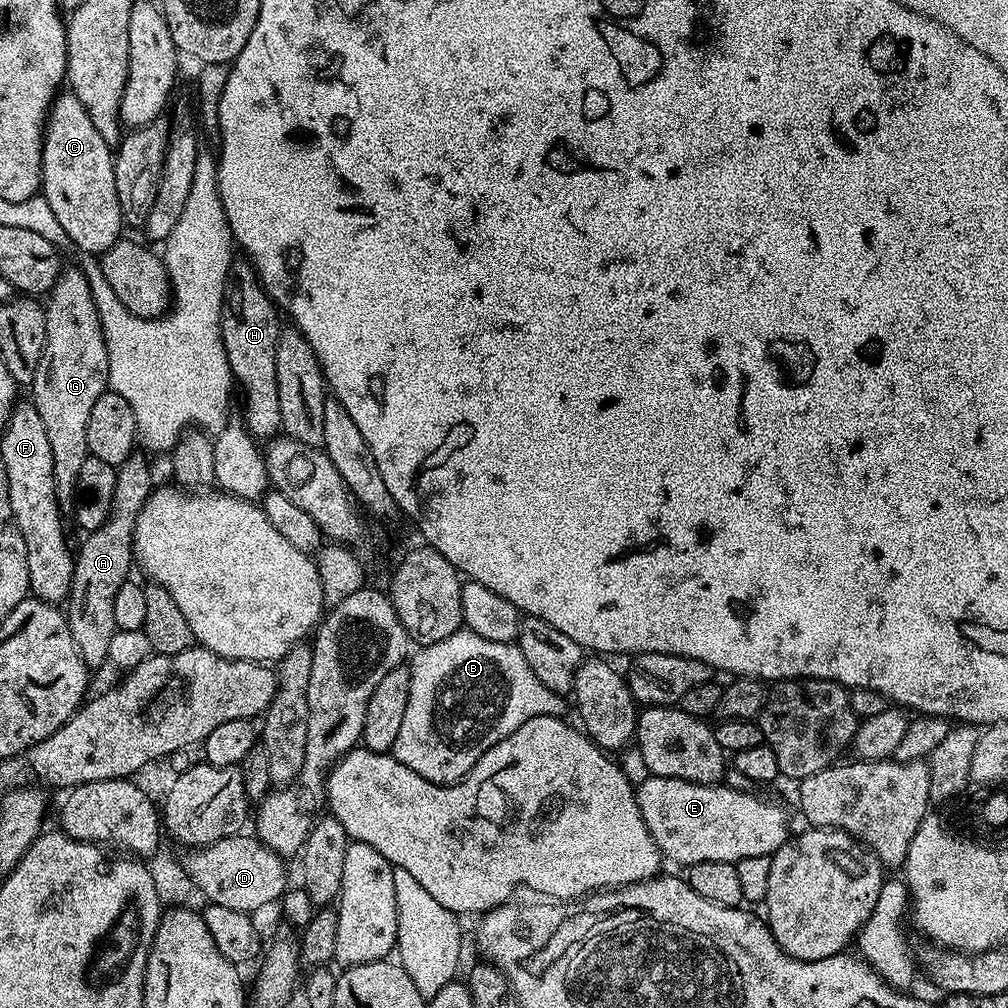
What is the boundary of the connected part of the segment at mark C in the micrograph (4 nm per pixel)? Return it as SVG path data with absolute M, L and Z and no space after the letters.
M70 90L61 91L48 110L41 160L40 192L48 203L49 214L68 235L69 242L77 244L84 252L103 254L110 250L110 246L122 239L123 232L120 231L126 228L124 215L118 206L118 190L114 190L114 148L102 138L102 134L98 134L94 122L90 122L90 114L86 114L86 106L82 106Z

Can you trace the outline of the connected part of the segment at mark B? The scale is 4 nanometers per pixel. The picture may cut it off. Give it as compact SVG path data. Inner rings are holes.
M461 630L450 634L450 638L442 638L442 642L423 645L419 651L410 660L410 702L406 702L406 714L398 738L394 738L391 755L430 782L443 784L461 780L490 746L518 730L522 722L535 716L563 713L565 697L546 690L546 686L538 682L534 670L530 670L530 662L526 662L515 643L490 642L490 638L482 638L482 634Z

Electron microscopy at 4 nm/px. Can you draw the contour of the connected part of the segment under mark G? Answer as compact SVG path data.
M65 267L60 273L60 277L54 282L54 286L46 294L46 303L44 304L44 313L46 314L46 346L42 350L42 358L38 361L38 370L34 370L34 378L30 385L32 397L30 403L32 407L38 410L38 414L42 417L42 422L46 426L46 435L50 441L50 451L54 453L54 490L56 491L56 500L61 506L68 506L73 503L76 495L76 482L78 474L82 470L82 462L88 460L90 455L88 451L88 443L86 442L86 426L90 423L90 409L94 407L94 402L98 402L98 398L102 398L104 392L109 391L108 386L108 341L104 338L104 331L100 329L100 315L94 306L94 298L90 294L92 284L90 280L83 276L76 268Z

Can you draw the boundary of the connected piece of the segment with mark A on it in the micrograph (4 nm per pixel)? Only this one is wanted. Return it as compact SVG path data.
M136 450L126 458L126 462L118 465L114 482L114 502L110 506L106 522L102 522L96 532L87 533L83 537L85 540L81 542L80 549L77 547L74 552L72 590L66 601L66 615L74 646L92 670L108 664L110 638L114 638L118 630L114 622L114 594L118 594L123 584L129 583L128 571L133 571L134 568L134 526L138 514L144 509L144 504L154 491L147 458L149 459L143 451Z

